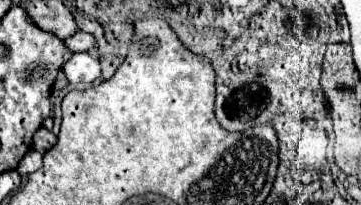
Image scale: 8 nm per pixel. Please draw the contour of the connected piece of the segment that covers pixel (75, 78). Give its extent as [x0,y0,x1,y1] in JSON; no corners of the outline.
[63,53,101,87]

